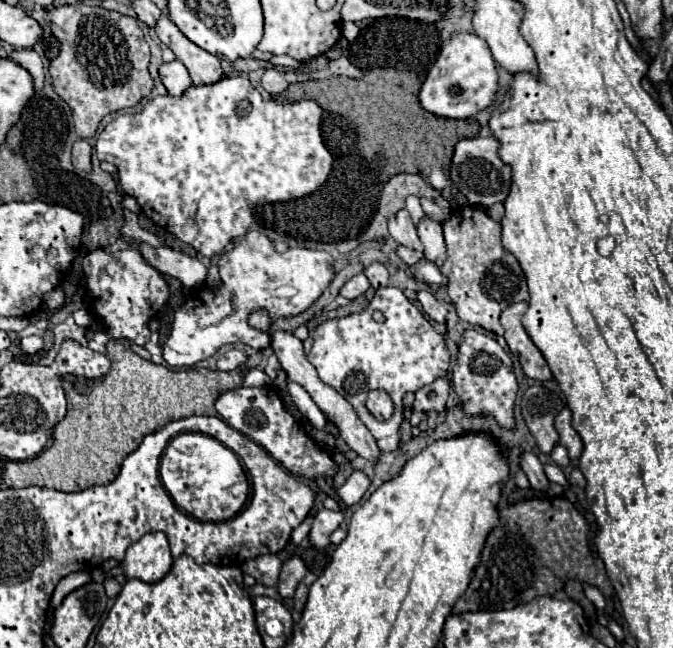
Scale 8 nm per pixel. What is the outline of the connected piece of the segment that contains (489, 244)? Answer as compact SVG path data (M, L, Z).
M463 206L443 224L443 234L447 244L447 262L441 266L441 272L449 280L449 298L457 316L501 336L501 312L513 302L529 300L527 282L519 262L501 246L501 224L493 222L483 208Z

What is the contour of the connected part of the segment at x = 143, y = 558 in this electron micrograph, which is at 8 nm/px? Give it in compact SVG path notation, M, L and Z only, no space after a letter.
M153 532L127 548L121 570L127 580L137 578L143 582L159 582L169 572L171 564L173 558L165 534Z

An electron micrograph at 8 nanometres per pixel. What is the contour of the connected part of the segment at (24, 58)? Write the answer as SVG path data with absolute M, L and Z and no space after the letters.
M13 50L11 54L31 76L33 76L33 82L35 82L35 88L43 88L43 66L41 66L41 58L35 50Z

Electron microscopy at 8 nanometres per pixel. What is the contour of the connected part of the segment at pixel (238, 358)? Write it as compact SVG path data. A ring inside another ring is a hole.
M229 350L225 352L219 360L217 360L217 370L235 370L237 366L241 366L247 360L247 354L243 350Z

